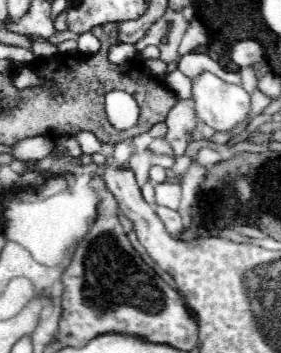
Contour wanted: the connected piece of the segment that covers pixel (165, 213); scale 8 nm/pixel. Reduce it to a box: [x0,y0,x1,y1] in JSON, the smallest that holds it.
[156,207,182,237]

